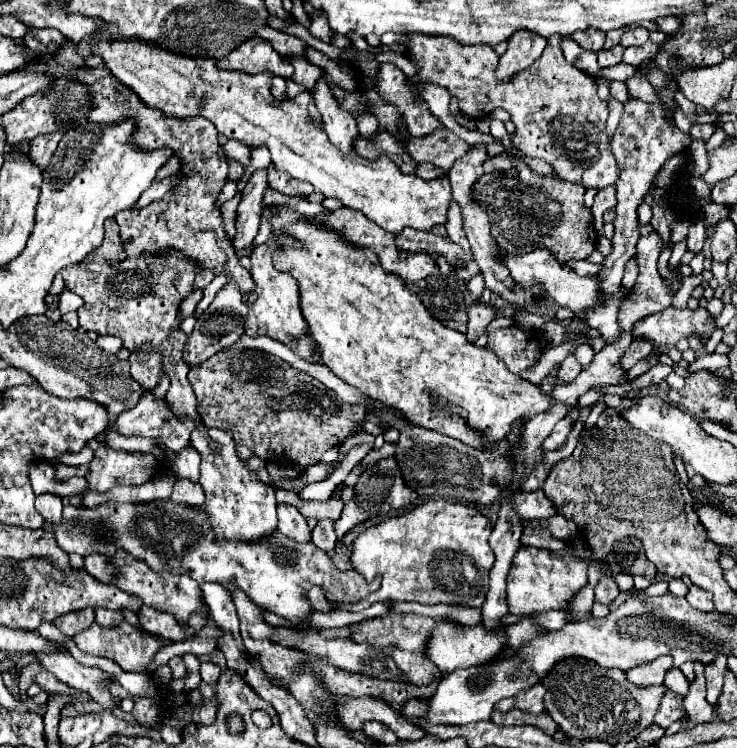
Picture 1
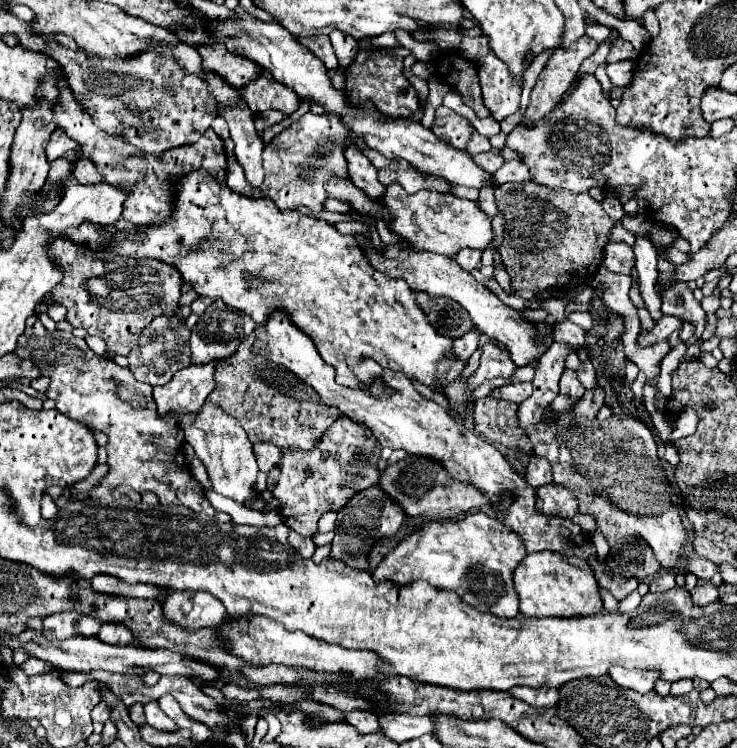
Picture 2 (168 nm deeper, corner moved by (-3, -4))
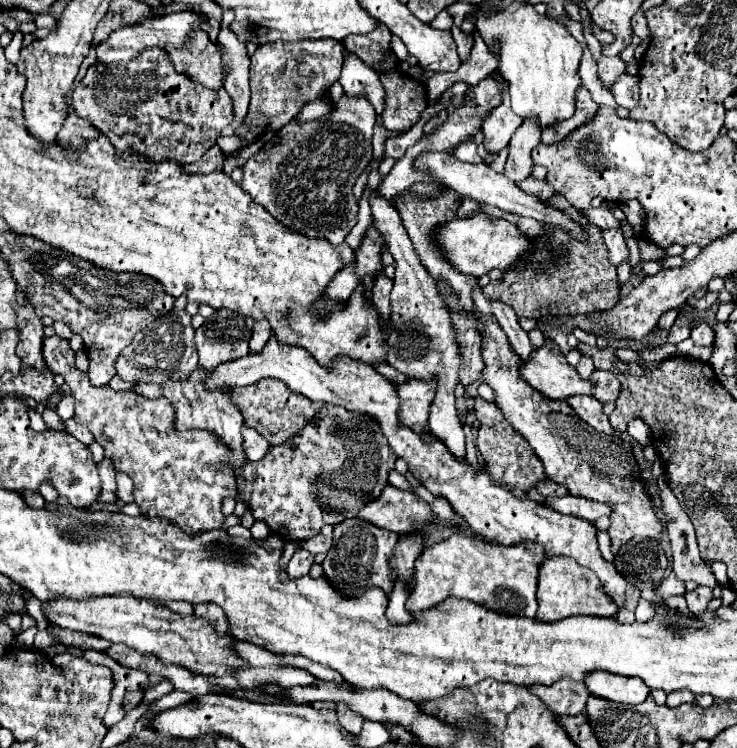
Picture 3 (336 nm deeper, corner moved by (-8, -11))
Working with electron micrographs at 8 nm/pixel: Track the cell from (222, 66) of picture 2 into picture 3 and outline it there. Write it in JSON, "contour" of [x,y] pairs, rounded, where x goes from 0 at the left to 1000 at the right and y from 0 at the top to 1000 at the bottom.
{"contour":[[[277,40],[261,43],[261,56],[239,67],[225,61],[233,86],[242,96],[252,96],[261,107],[271,110],[277,118],[301,118],[307,104],[307,91],[301,88],[301,64],[282,51]]]}

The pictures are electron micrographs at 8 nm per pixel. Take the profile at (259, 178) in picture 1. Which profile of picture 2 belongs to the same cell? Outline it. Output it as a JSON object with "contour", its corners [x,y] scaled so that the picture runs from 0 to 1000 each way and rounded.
{"contour":[[[324,138],[324,143],[303,151],[303,159],[311,164],[311,178],[319,191],[319,210],[330,223],[335,242],[342,250],[353,250],[358,242],[360,230],[354,223],[354,205],[360,197],[349,183],[343,167],[343,151],[332,143],[335,138]]]}

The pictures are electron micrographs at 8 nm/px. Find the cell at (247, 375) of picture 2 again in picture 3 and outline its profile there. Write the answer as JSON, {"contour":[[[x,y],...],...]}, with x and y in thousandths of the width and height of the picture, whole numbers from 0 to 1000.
{"contour":[[[358,505],[334,519],[318,519],[312,529],[323,543],[323,548],[328,551],[331,567],[347,575],[355,586],[361,586],[366,596],[377,596],[385,594],[385,588],[393,588],[407,572],[412,572],[421,561],[426,561],[437,548],[431,537],[423,537],[415,529],[396,524],[385,511],[372,505]]]}

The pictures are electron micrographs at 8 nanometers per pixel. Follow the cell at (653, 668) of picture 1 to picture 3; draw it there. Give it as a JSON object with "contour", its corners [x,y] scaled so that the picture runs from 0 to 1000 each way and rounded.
{"contour":[[[803,898],[795,906],[795,917],[806,930],[858,944],[871,941],[882,930],[882,920],[874,914],[874,909],[836,904],[830,898]]]}

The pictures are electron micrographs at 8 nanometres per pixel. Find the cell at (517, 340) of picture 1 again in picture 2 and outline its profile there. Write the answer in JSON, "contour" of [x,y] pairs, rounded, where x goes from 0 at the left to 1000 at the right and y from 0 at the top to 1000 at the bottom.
{"contour":[[[661,459],[653,469],[653,488],[634,507],[634,515],[639,520],[647,520],[658,507],[672,507],[672,504],[693,504],[699,499],[699,488],[693,488],[693,480],[688,477],[688,467],[672,459]]]}

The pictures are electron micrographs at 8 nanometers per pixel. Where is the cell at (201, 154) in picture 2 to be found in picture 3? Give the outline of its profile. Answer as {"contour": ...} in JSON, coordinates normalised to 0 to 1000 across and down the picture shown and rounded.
{"contour":[[[290,193],[290,195],[280,203],[280,209],[274,209],[274,211],[271,211],[269,217],[263,217],[263,219],[250,219],[247,227],[261,230],[261,233],[266,233],[266,230],[282,233],[282,230],[301,227],[301,222],[304,222],[304,203],[299,201],[296,193]]]}

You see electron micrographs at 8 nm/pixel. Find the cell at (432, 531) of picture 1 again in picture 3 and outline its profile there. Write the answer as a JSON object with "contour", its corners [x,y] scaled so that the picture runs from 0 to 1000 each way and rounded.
{"contour":[[[613,717],[578,733],[562,757],[559,789],[551,802],[551,813],[578,816],[611,797],[646,805],[662,816],[689,824],[725,824],[727,807],[727,767],[730,754],[738,751],[738,730],[727,725],[711,725],[697,730],[668,727],[651,719]]]}

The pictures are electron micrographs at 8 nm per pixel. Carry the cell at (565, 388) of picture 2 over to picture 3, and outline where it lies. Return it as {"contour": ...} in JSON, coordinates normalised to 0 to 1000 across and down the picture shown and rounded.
{"contour":[[[773,529],[771,540],[779,545],[779,551],[803,572],[820,580],[830,580],[830,570],[825,567],[825,556],[817,551],[817,540],[803,529]]]}

